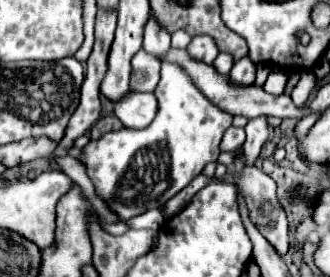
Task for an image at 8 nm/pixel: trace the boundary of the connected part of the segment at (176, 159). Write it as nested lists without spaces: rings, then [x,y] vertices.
[[[162,64],[162,76],[154,96],[158,100],[158,112],[150,126],[144,130],[120,128],[108,132],[100,140],[88,142],[78,158],[86,166],[96,194],[122,220],[164,206],[174,194],[186,188],[208,162],[216,162],[222,134],[232,124],[232,116],[218,110],[176,64]]]

